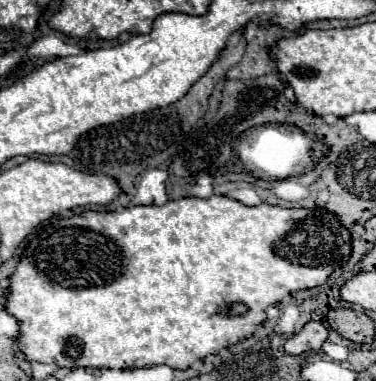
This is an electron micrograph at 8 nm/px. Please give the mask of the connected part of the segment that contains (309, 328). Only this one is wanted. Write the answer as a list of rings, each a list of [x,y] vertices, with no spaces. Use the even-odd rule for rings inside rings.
[[[308,322],[298,334],[284,342],[286,354],[302,354],[306,350],[318,350],[322,342],[328,338],[328,330],[322,322]]]

